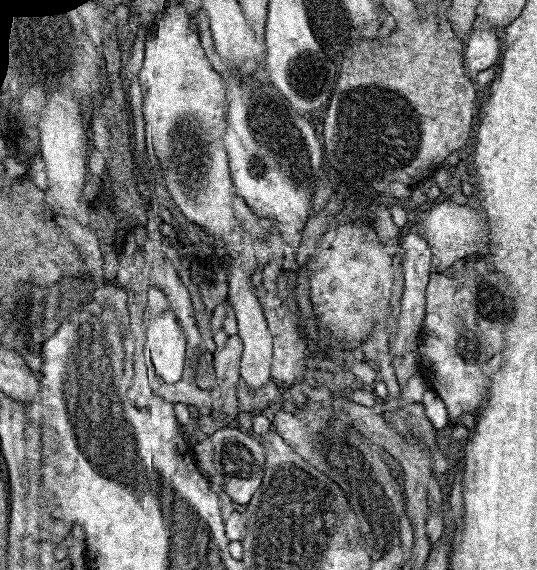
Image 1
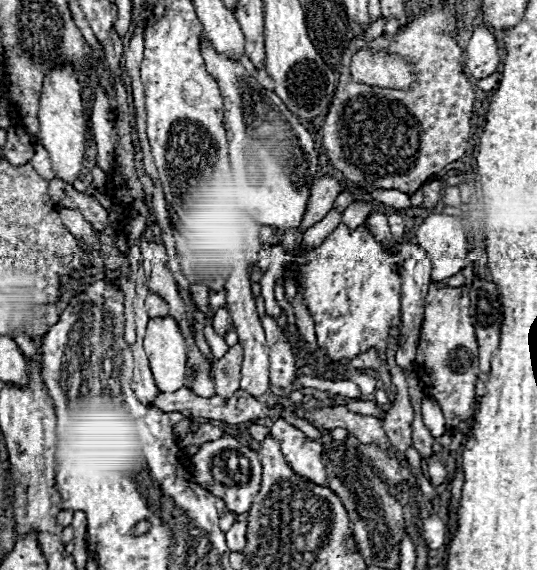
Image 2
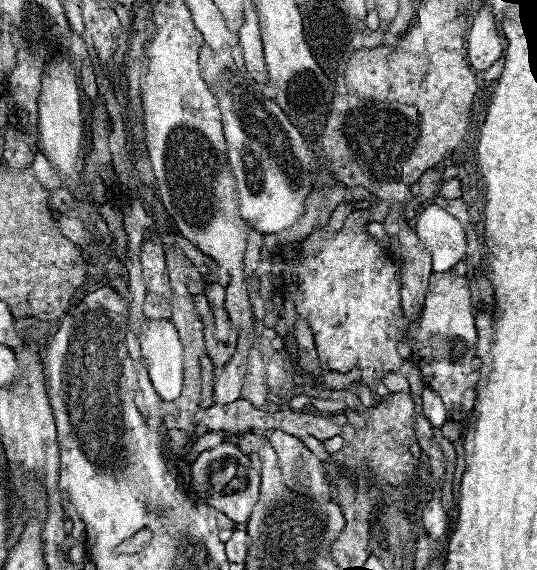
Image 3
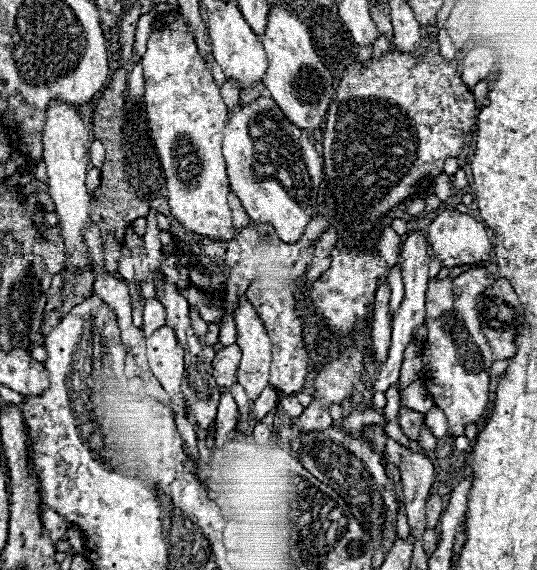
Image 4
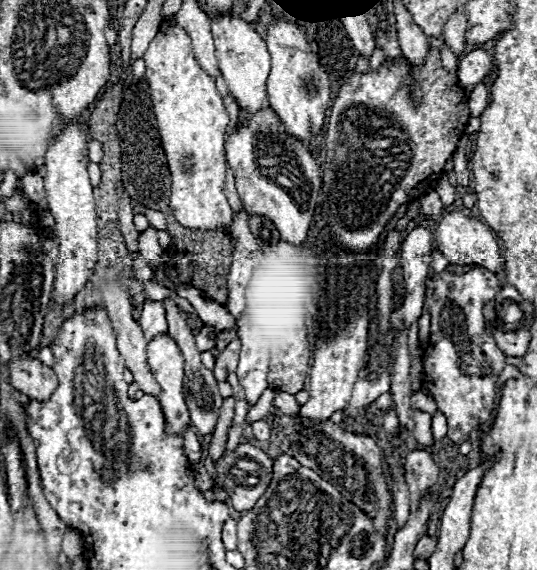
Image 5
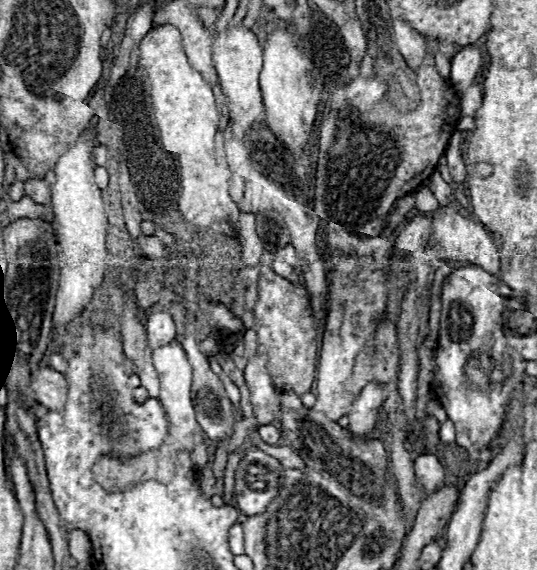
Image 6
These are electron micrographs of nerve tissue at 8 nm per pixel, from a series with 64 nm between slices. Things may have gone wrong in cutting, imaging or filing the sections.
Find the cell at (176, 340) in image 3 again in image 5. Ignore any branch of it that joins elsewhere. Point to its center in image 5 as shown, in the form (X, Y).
(166, 363)

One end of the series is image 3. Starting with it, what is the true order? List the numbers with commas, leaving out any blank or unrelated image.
3, 2, 1, 4, 5, 6

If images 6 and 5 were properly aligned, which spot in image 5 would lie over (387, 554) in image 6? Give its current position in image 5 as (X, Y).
(379, 550)

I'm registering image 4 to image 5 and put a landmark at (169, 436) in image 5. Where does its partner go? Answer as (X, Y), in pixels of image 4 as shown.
(169, 436)

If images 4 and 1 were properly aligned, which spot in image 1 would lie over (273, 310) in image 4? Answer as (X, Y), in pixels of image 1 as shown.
(274, 301)

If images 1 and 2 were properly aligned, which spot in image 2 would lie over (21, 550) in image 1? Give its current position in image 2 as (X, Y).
(22, 541)

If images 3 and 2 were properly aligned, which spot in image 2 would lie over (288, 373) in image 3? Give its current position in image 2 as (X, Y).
(289, 364)

